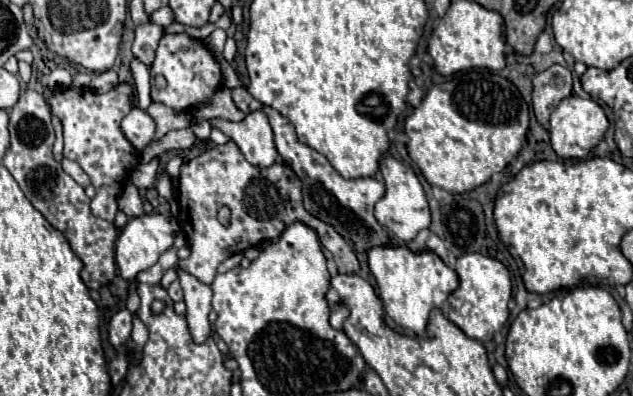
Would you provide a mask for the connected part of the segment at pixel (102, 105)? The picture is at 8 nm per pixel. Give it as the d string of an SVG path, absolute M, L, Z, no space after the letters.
M119 82L113 90L99 94L89 88L65 88L55 90L49 96L51 112L63 124L65 138L65 158L77 162L85 174L91 178L97 194L91 200L91 212L103 220L113 222L117 214L117 196L129 182L131 172L139 164L139 152L123 136L121 120L135 106L135 92L129 82Z

